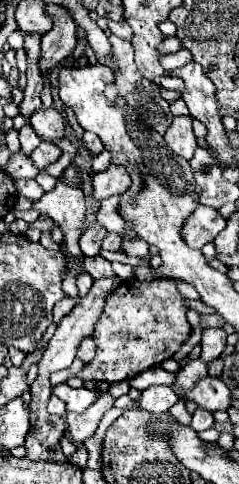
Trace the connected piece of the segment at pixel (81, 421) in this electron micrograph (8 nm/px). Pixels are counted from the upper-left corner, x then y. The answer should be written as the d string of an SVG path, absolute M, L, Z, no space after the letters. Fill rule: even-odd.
M99 392L97 400L85 412L81 414L67 412L67 428L71 438L77 442L83 442L85 438L89 438L97 430L101 416L113 406L113 402L115 398L109 392Z

